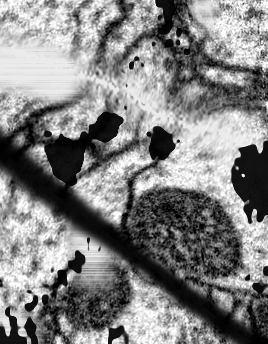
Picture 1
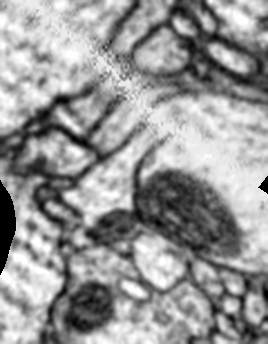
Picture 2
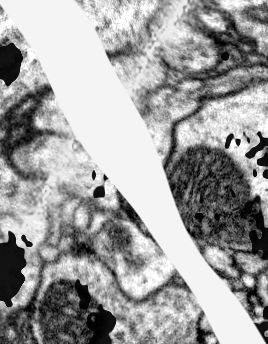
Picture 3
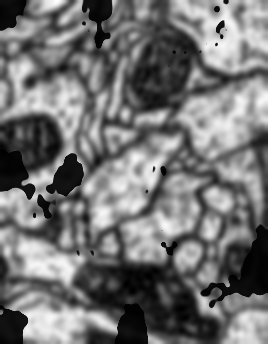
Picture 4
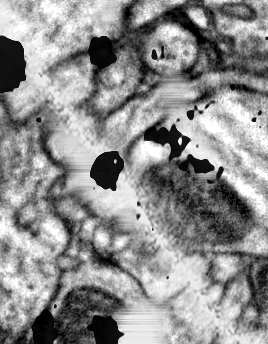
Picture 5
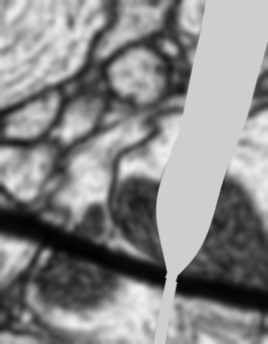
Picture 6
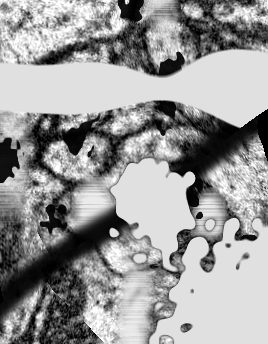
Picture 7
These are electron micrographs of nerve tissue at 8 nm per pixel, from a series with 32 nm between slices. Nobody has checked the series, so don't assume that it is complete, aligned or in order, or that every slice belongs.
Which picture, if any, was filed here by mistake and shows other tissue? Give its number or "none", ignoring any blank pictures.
4

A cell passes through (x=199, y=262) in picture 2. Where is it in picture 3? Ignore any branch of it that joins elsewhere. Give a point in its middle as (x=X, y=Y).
(x=218, y=259)

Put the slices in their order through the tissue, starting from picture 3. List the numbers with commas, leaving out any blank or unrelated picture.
3, 5, 7, 6, 1, 2

